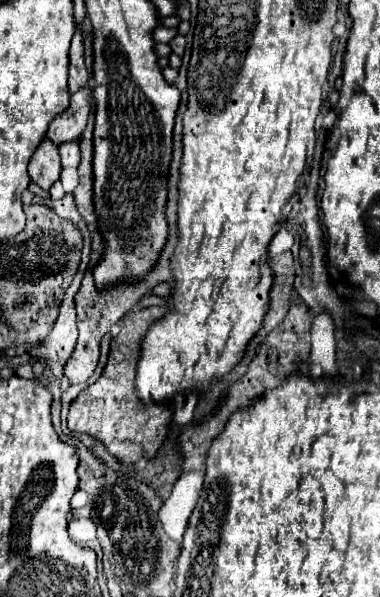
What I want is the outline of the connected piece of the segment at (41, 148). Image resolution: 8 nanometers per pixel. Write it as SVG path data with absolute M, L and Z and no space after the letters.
M44 136L44 140L38 144L34 156L30 158L28 164L28 172L32 182L36 182L40 188L48 190L58 178L60 178L60 154L58 154L58 146Z

